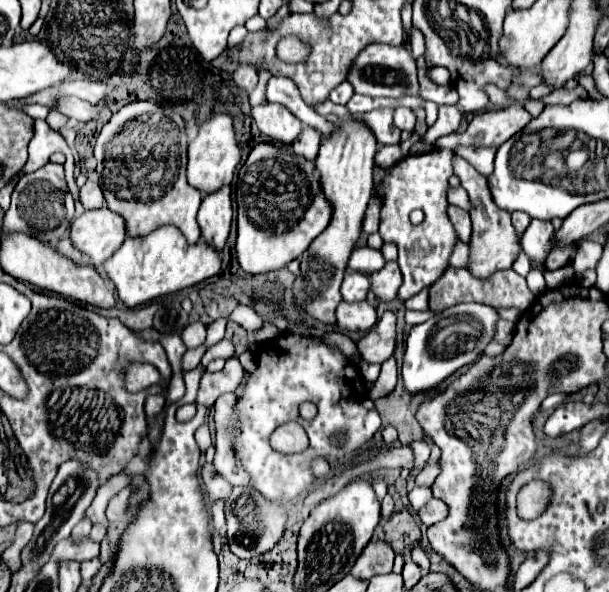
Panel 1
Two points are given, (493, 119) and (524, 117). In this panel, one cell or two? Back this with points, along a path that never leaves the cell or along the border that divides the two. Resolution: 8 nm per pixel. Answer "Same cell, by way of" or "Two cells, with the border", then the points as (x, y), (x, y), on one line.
Same cell, by way of (508, 117)

